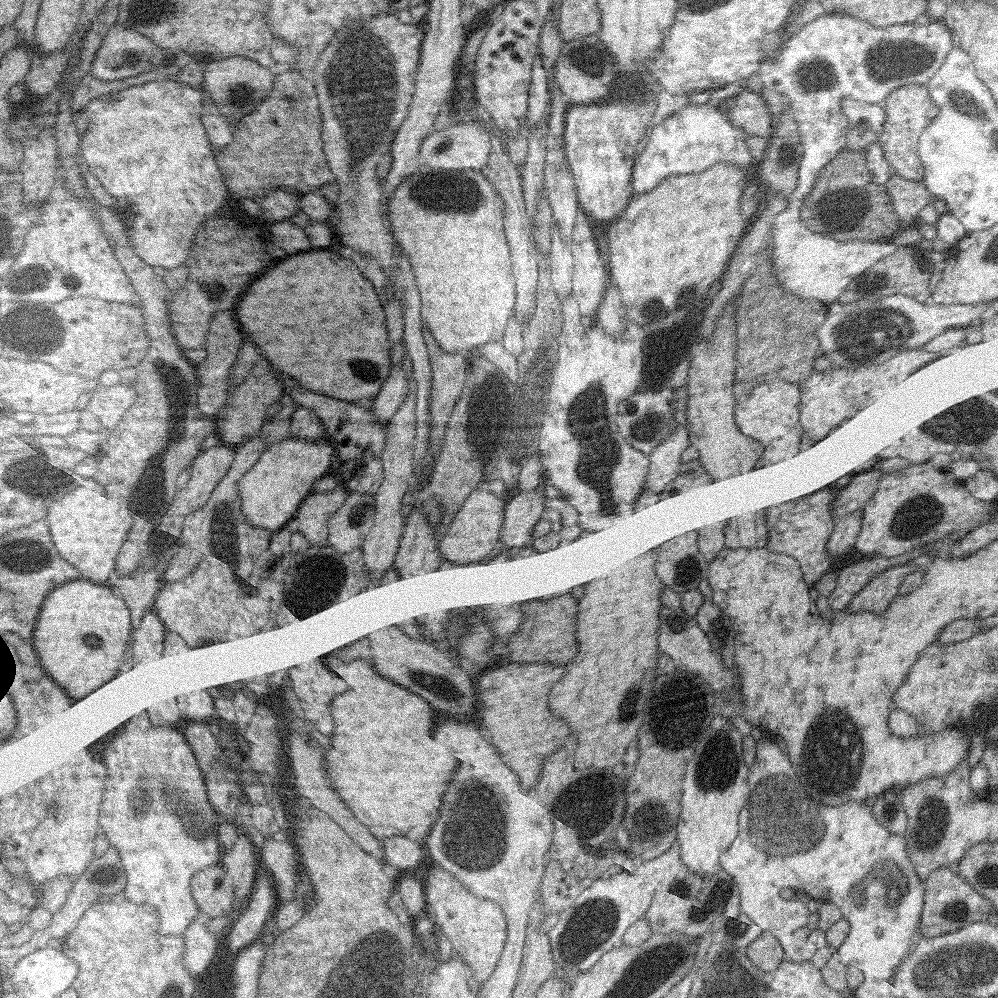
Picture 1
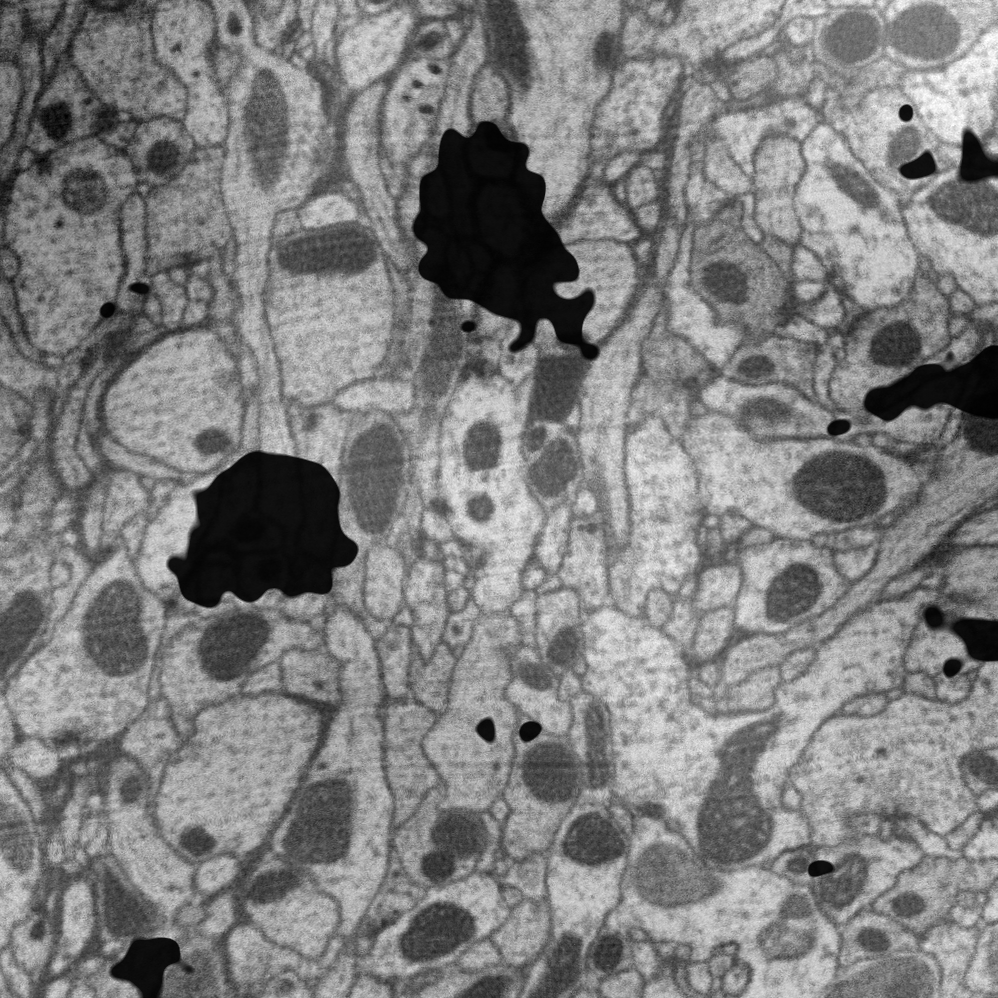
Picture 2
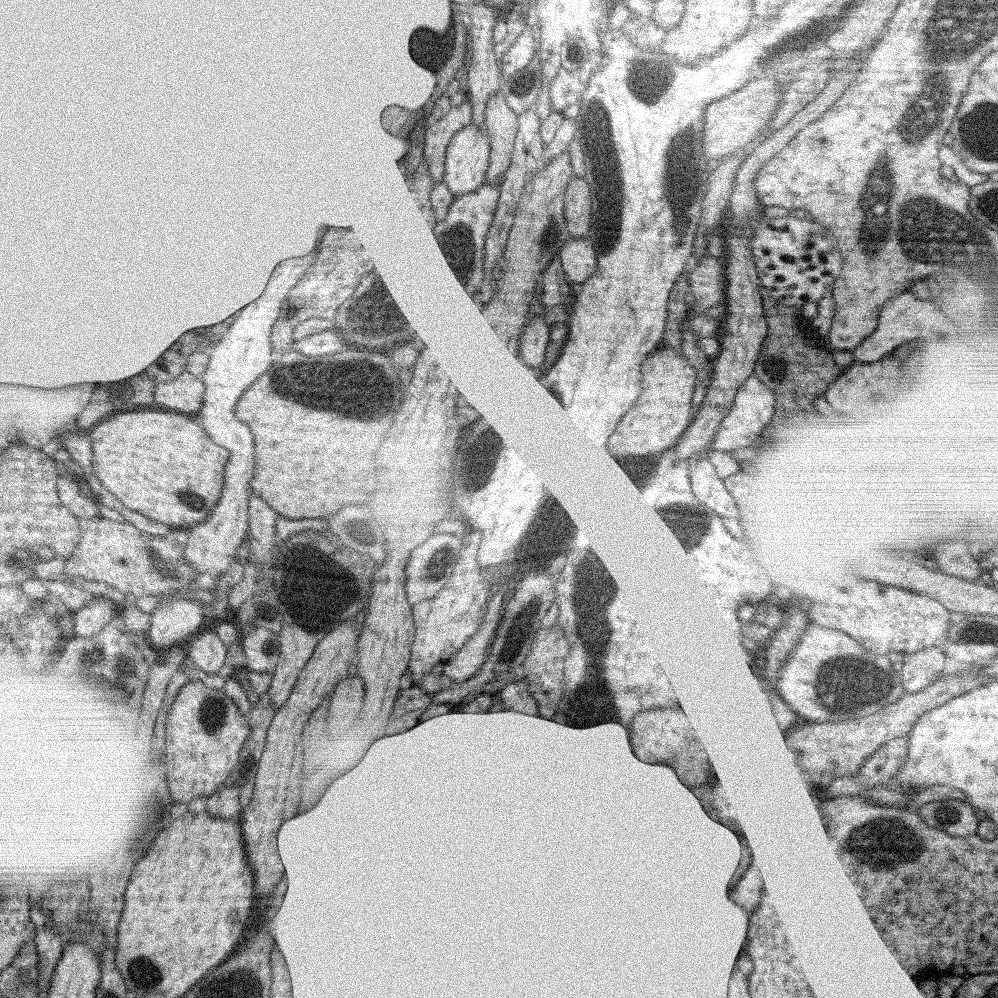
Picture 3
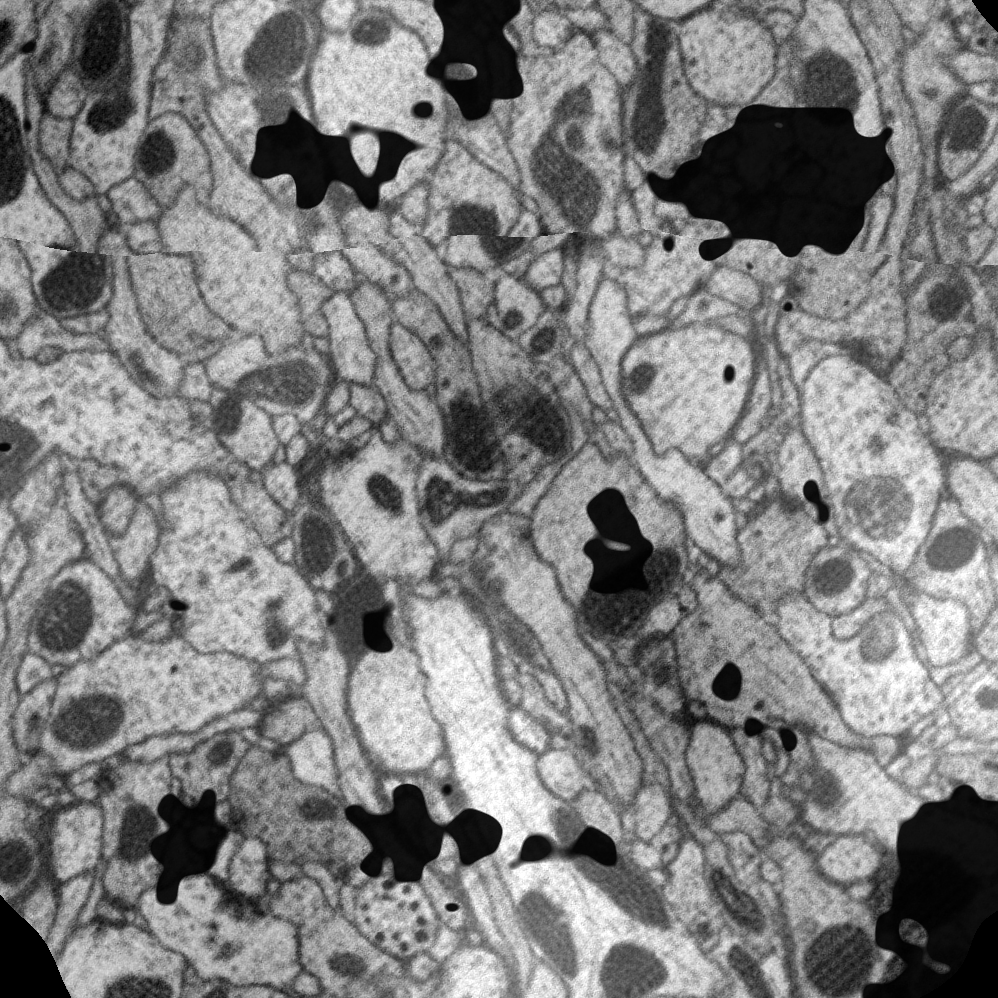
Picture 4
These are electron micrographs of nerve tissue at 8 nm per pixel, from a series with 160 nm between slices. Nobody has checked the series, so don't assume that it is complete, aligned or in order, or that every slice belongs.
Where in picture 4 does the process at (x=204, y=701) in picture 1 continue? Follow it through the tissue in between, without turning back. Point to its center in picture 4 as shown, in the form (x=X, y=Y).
(x=550, y=28)

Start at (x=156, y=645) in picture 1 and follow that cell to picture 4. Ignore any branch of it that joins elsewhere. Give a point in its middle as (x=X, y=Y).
(x=617, y=59)

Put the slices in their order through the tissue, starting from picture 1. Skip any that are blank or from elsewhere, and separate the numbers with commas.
1, 2, 4, 3

